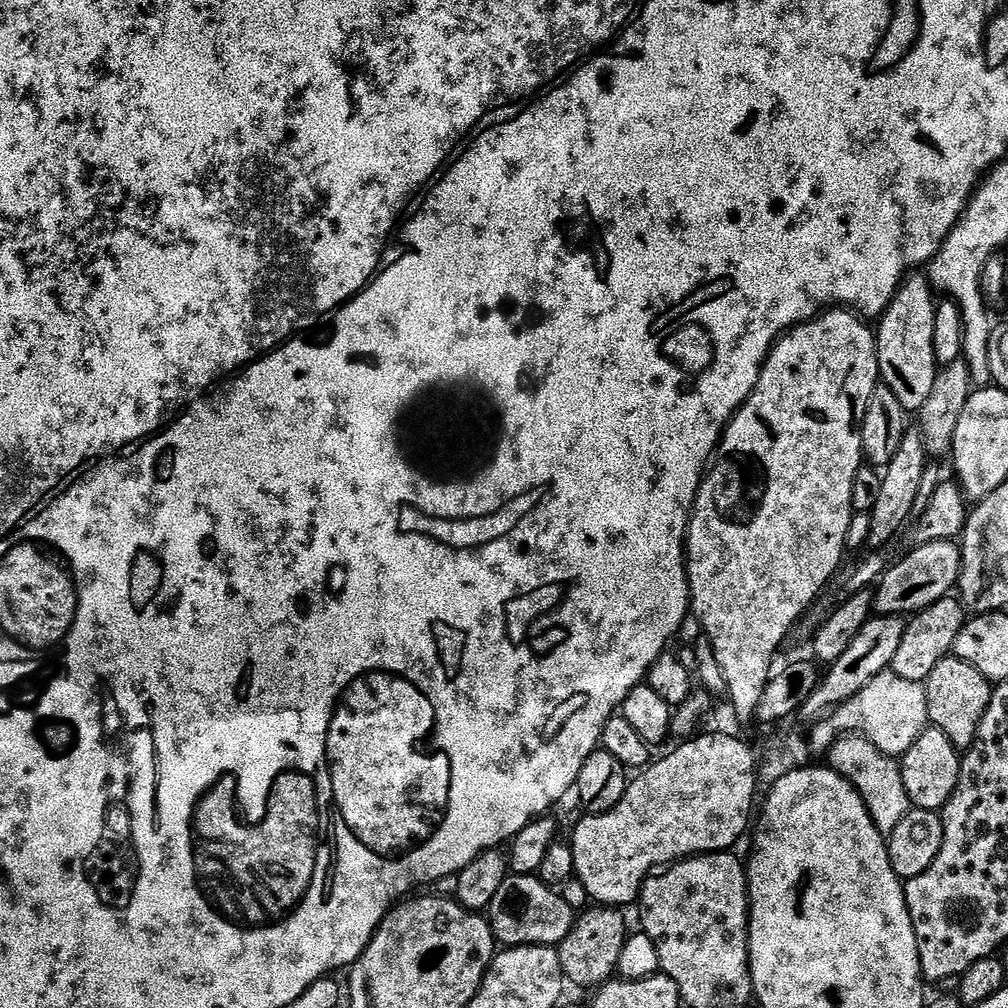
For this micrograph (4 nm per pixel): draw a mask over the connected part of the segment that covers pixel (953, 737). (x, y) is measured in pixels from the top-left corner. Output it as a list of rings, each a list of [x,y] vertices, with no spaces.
[[[949,654],[945,660],[938,662],[938,666],[934,666],[934,670],[930,670],[923,685],[929,725],[946,734],[957,750],[967,750],[974,742],[986,706],[990,704],[994,687],[992,681],[978,674],[970,662],[962,662],[955,654]]]

